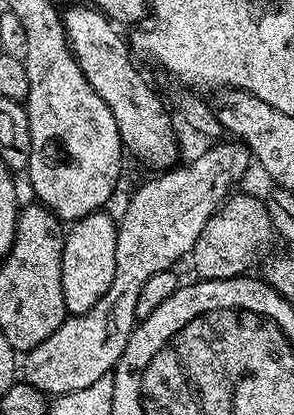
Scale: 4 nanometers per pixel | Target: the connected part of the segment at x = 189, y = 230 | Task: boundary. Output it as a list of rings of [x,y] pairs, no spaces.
[[[236,140],[225,141],[210,145],[213,147],[185,166],[181,164],[153,176],[157,178],[147,181],[134,192],[117,222],[115,275],[109,289],[99,298],[94,308],[83,314],[66,317],[64,324],[47,340],[26,351],[21,362],[21,376],[24,381],[36,390],[43,391],[47,396],[60,396],[90,387],[96,380],[113,370],[136,326],[138,319],[135,312],[136,301],[143,285],[157,272],[172,269],[177,260],[182,257],[184,259],[190,253],[206,222],[230,195],[233,180],[241,179],[249,166],[252,167],[253,157],[245,143]]]

